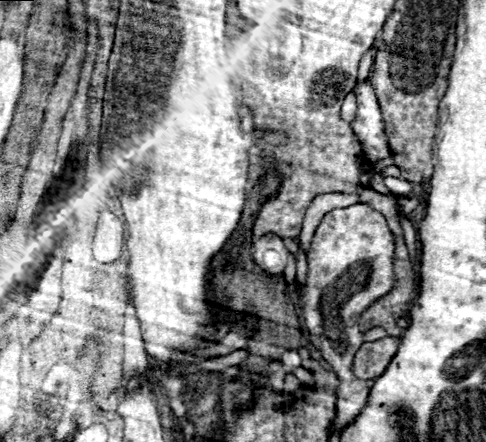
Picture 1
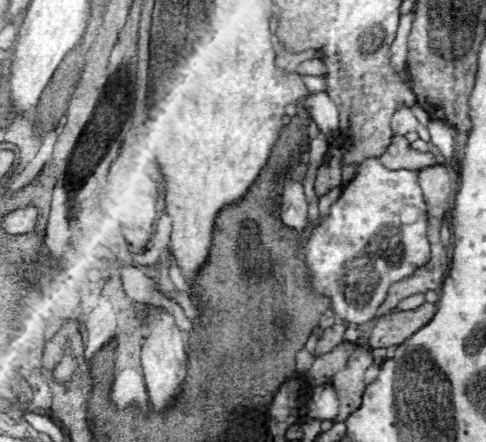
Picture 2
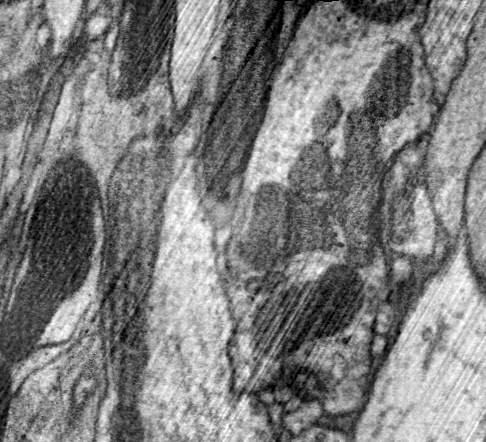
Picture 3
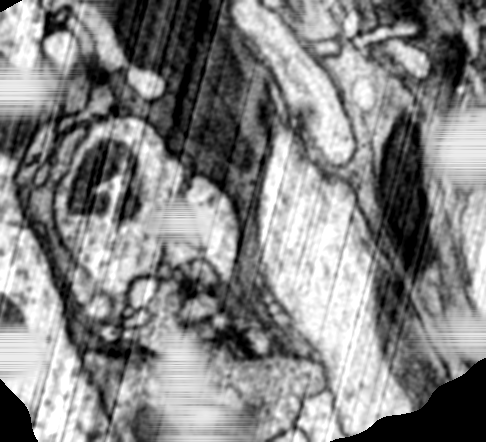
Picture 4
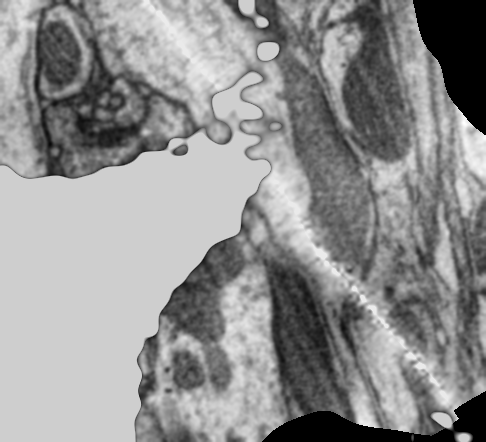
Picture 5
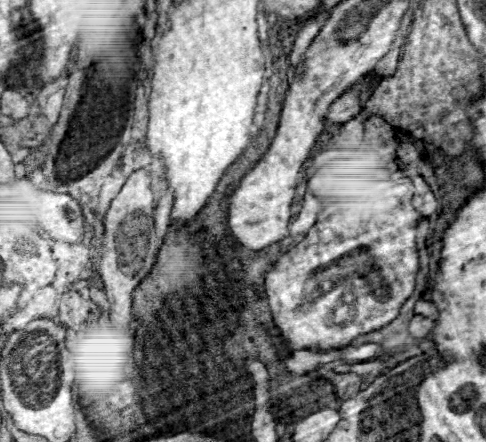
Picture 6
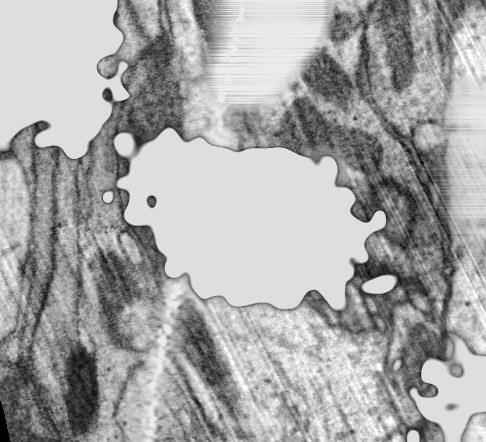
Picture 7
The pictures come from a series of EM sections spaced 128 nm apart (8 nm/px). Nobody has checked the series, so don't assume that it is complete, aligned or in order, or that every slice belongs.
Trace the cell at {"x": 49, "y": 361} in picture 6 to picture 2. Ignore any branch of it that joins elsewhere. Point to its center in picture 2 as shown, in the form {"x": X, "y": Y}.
{"x": 65, "y": 371}

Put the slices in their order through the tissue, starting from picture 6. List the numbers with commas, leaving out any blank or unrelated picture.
6, 4, 2, 1, 7, 5, 3

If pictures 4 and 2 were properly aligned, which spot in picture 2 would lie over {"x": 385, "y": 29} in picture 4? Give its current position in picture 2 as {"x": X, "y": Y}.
{"x": 43, "y": 259}

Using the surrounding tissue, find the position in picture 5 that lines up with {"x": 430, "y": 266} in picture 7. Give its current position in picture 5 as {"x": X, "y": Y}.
{"x": 65, "y": 160}

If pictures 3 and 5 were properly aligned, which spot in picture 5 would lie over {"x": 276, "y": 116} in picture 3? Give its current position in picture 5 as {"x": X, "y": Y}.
{"x": 263, "y": 329}

